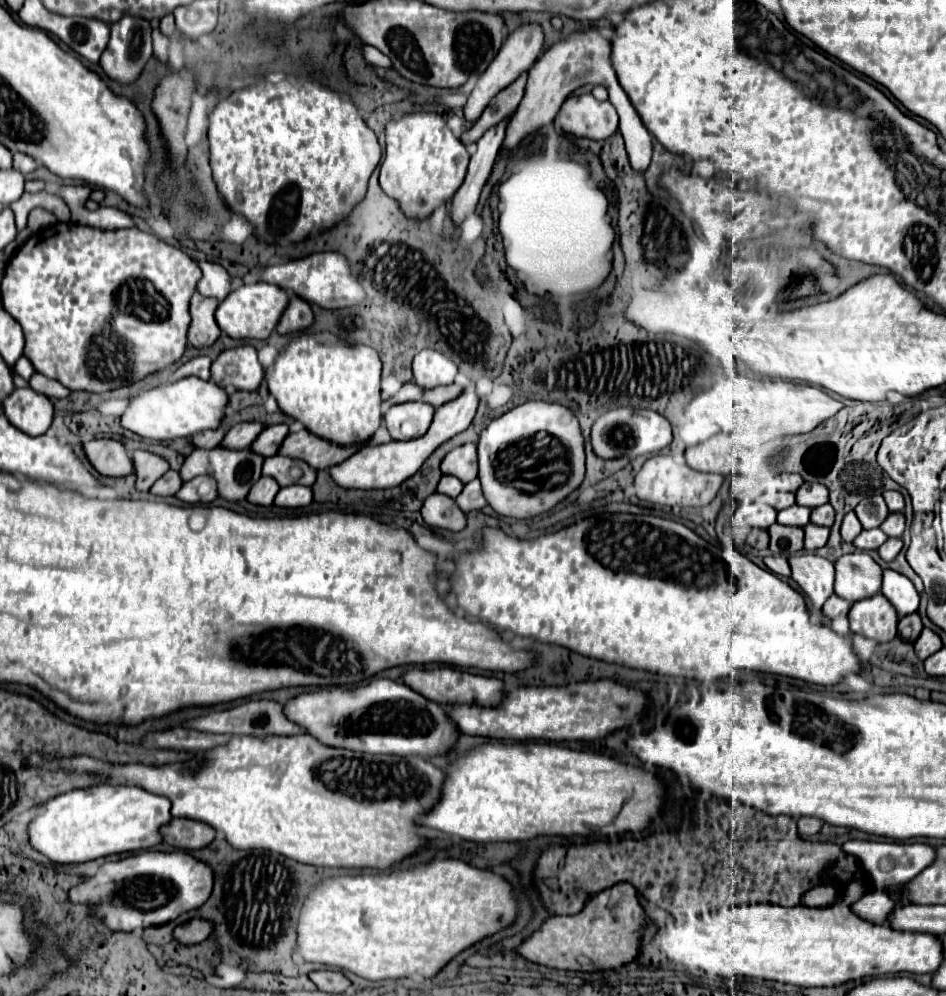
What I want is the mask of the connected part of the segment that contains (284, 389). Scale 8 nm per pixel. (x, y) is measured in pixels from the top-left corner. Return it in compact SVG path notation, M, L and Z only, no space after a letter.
M328 332L298 334L280 352L274 366L268 370L268 388L270 394L276 398L280 410L286 416L302 422L304 428L310 428L316 436L326 436L326 440L334 440L334 444L342 444L342 446L366 444L366 440L370 440L382 424L380 370L382 370L382 362L374 348L352 346L340 340L338 336L334 338Z

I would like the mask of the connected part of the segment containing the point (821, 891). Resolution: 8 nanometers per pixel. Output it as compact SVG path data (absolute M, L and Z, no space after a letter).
M816 886L802 896L800 904L806 904L810 908L824 908L832 906L834 902L836 902L836 890L832 886Z

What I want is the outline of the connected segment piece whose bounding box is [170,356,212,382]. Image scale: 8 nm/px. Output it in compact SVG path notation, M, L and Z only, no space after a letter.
M198 356L198 358L192 358L190 362L182 364L170 378L170 382L176 382L176 380L182 380L182 378L188 378L188 376L198 376L202 380L208 380L210 378L210 364L212 360L208 356Z

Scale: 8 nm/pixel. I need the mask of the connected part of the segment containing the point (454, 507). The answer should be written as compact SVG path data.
M444 494L428 496L420 512L428 526L436 526L452 532L460 532L466 526L466 516L458 508L458 504Z

